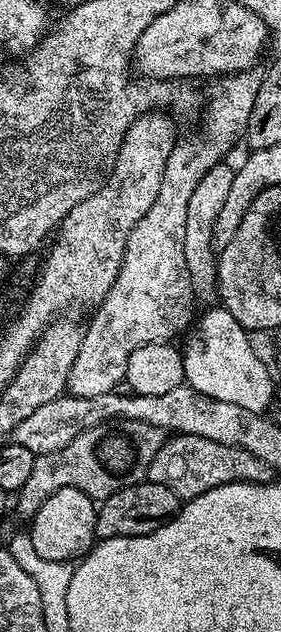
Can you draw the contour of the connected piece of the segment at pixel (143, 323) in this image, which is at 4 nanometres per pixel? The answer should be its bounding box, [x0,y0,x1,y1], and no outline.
[66,69,263,396]

